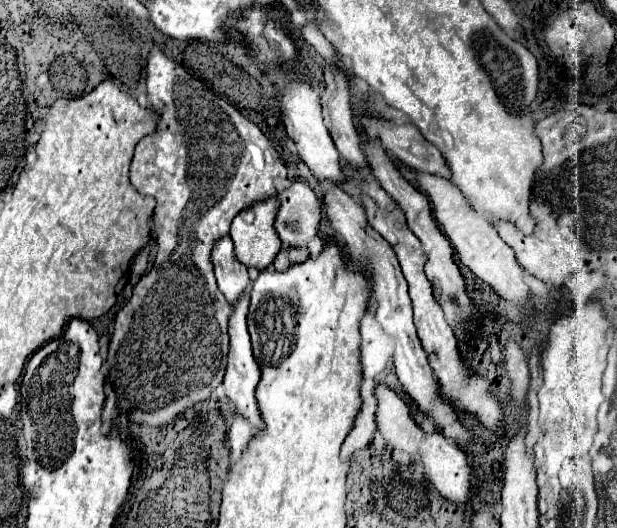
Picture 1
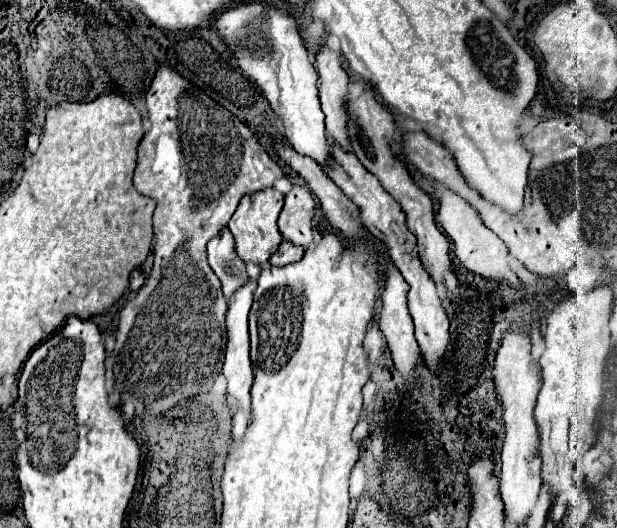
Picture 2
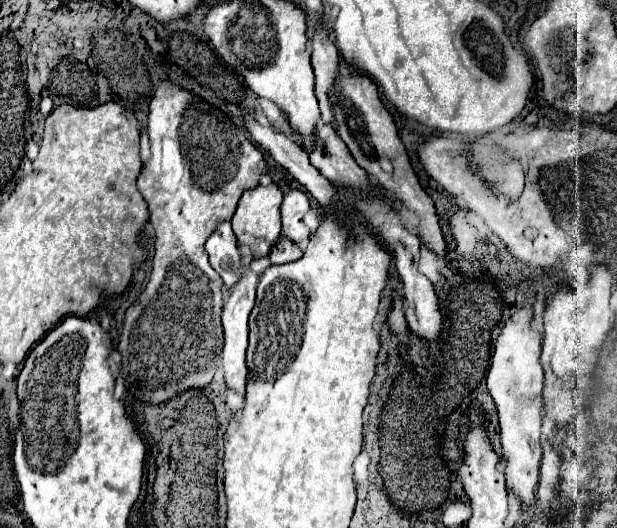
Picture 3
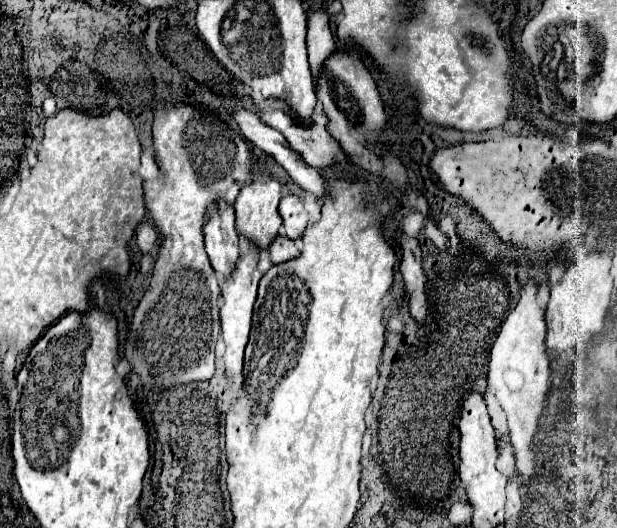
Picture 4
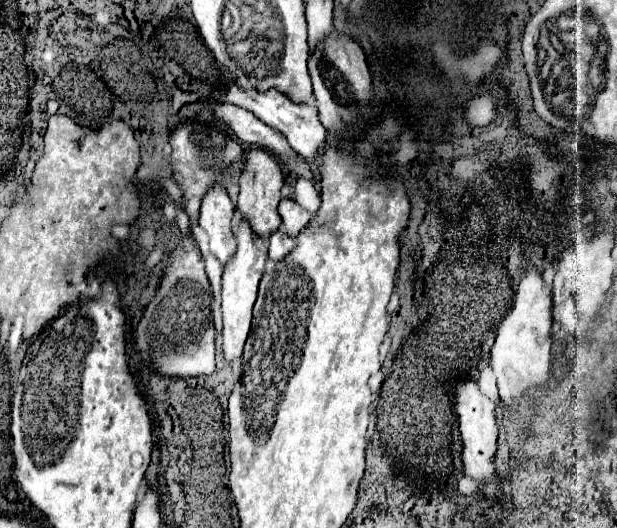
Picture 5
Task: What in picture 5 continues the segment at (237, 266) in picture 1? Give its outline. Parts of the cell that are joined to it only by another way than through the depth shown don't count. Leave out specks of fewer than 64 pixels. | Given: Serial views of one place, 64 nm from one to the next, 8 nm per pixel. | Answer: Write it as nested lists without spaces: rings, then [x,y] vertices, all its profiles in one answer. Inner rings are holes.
[[[214,188],[204,196],[200,206],[200,226],[208,234],[210,254],[226,266],[236,254],[236,236],[232,232],[234,204],[230,202],[224,188]]]

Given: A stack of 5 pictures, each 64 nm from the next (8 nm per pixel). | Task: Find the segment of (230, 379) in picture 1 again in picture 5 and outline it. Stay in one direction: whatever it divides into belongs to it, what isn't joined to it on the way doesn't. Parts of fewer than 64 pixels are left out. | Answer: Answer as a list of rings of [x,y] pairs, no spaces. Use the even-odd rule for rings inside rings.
[[[236,218],[234,226],[236,226],[234,232],[236,232],[236,240],[238,240],[238,250],[236,250],[236,256],[232,258],[232,262],[226,264],[224,274],[222,274],[222,318],[224,318],[222,338],[224,338],[224,358],[230,364],[242,358],[242,348],[246,344],[246,338],[250,332],[250,322],[252,322],[252,306],[256,302],[258,282],[262,278],[266,252],[268,252],[268,242],[264,238],[258,238],[256,234],[252,234],[246,220]]]

